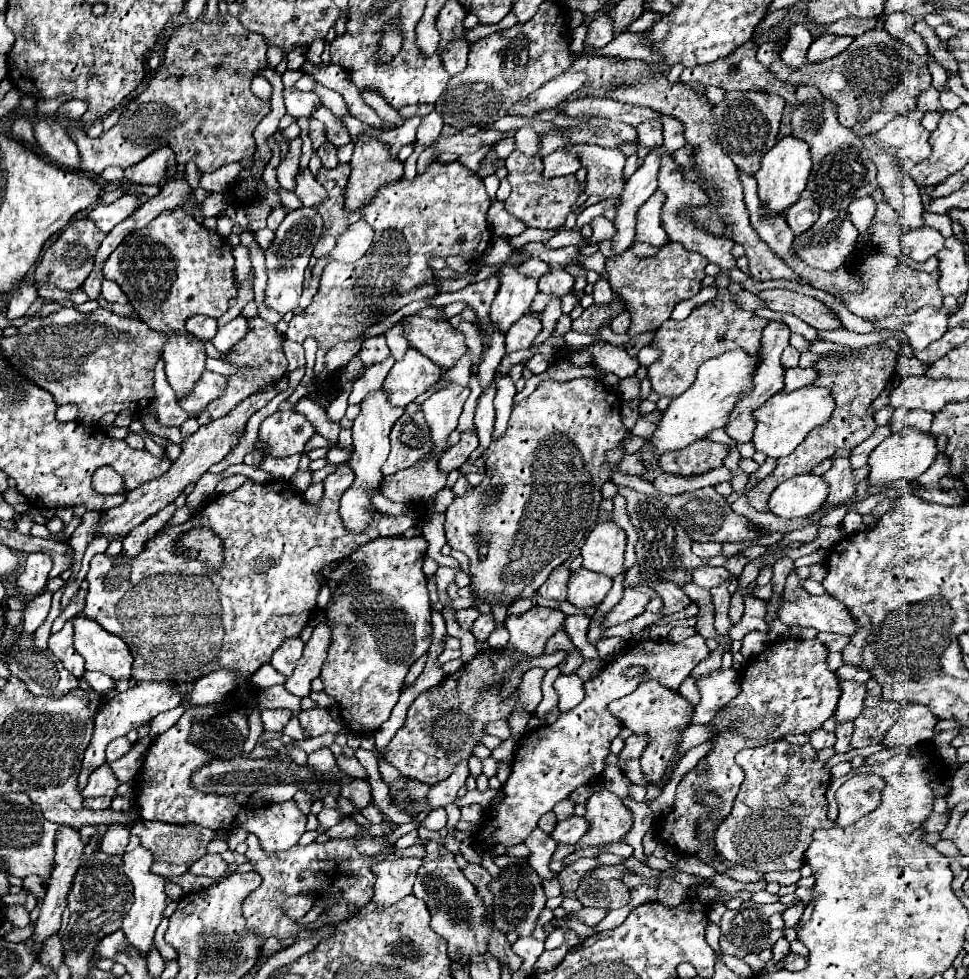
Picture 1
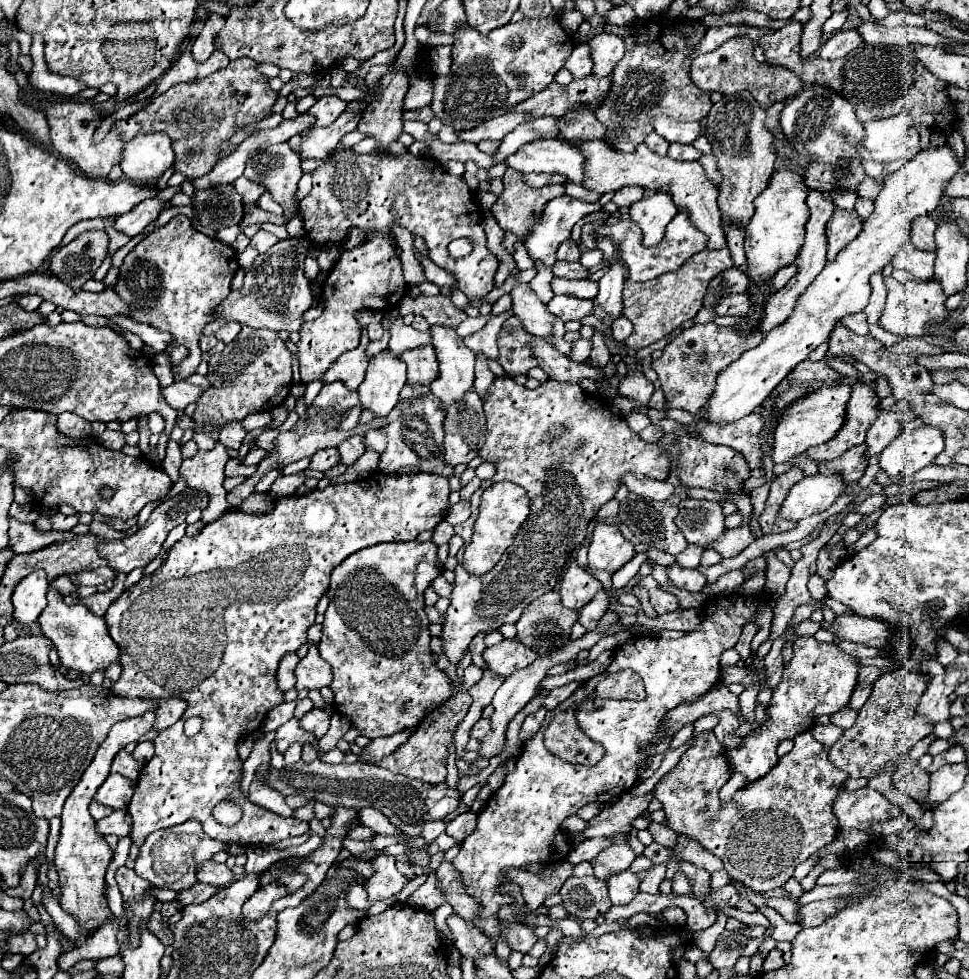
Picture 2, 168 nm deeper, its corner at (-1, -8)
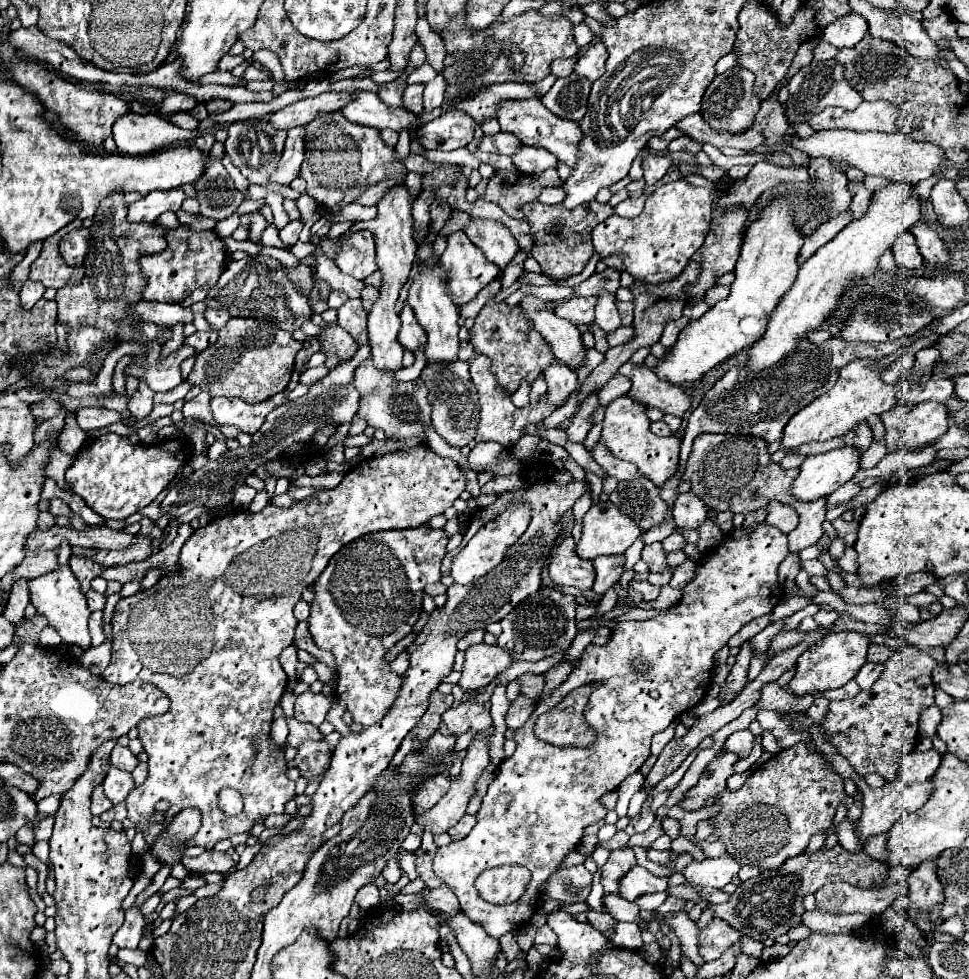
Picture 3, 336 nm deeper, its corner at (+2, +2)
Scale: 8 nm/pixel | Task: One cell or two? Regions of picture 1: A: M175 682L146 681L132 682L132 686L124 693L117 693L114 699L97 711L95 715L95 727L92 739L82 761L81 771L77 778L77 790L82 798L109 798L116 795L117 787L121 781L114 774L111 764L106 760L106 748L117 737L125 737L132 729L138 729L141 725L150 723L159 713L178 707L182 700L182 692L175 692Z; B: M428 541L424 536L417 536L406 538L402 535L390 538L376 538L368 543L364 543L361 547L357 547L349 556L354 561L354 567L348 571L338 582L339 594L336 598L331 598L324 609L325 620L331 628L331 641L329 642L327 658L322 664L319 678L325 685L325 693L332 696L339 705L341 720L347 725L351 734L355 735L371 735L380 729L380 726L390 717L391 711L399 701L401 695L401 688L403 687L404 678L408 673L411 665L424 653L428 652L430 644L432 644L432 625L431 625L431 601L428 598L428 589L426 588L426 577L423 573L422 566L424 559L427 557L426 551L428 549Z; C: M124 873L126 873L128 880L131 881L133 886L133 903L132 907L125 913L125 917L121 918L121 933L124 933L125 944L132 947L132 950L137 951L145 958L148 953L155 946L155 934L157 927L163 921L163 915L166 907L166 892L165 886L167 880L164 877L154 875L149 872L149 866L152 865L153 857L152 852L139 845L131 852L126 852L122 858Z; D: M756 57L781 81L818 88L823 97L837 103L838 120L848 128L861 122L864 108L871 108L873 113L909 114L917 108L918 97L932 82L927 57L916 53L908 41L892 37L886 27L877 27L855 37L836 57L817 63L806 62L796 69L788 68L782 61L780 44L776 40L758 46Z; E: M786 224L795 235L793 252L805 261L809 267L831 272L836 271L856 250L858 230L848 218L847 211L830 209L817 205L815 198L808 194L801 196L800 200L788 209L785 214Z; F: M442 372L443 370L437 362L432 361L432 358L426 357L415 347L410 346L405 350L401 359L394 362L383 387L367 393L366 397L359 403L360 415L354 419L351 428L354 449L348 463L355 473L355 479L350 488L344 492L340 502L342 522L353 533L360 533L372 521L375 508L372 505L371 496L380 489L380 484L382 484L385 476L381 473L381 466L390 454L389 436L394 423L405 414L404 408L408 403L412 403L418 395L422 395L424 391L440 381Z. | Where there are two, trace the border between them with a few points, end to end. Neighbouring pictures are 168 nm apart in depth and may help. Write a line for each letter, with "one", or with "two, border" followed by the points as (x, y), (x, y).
A: two, border (106, 762), (101, 764), (88, 777), (81, 792)
B: one
C: one
D: one
E: two, border (821, 208), (818, 217), (811, 226), (795, 236)
F: two, border (383, 385), (389, 401), (393, 405), (405, 407)

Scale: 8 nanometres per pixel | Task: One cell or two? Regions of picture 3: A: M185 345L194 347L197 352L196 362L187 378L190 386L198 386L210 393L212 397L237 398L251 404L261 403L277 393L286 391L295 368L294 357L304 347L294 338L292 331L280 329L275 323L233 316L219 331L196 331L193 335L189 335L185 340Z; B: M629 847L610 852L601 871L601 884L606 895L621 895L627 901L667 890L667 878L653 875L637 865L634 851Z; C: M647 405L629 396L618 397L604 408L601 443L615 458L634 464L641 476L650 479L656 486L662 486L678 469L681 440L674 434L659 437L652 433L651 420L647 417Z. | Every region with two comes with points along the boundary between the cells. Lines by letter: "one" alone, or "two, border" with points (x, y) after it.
A: two, border (217, 331), (216, 340), (197, 353)
B: two, border (636, 865), (618, 881), (618, 889), (621, 894)
C: one

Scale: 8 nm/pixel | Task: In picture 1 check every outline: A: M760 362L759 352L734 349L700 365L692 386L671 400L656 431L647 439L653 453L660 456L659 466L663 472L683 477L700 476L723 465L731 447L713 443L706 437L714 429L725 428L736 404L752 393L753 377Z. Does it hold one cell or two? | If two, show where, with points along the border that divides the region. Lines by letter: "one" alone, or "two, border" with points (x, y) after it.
A: two, border (705, 438), (694, 440), (682, 448), (666, 451), (660, 456)

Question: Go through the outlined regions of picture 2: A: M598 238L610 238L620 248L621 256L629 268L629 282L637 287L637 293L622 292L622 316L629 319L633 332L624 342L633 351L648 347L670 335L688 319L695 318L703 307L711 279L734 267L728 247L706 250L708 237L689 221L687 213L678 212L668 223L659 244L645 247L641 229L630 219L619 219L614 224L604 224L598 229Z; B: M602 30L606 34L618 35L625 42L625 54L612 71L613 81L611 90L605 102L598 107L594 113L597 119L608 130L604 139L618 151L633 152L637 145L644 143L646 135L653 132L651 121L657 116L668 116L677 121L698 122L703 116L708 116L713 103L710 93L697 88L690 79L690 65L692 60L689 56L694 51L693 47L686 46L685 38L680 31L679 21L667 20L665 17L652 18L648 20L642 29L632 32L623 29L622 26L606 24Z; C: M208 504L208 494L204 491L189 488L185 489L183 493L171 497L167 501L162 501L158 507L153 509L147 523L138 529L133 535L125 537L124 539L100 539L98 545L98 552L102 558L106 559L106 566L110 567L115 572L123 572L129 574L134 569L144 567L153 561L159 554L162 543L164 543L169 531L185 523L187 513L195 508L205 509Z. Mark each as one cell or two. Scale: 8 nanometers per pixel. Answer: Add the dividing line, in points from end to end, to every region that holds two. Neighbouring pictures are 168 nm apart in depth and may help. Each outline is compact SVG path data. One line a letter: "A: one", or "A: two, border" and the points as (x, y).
A: two, border (705, 250), (695, 252), (678, 268), (663, 272), (648, 280), (634, 281), (632, 283)
B: one
C: one

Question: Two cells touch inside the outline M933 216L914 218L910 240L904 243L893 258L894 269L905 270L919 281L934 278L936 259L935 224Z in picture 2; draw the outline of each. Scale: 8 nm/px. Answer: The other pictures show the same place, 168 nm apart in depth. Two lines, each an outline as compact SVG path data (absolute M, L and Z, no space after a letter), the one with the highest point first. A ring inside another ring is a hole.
M933 216L914 218L910 241L913 242L915 248L936 252L934 233L938 226L935 223Z
M907 241L893 258L894 269L905 270L914 275L919 281L934 278L934 262L936 252L915 248L912 241Z

